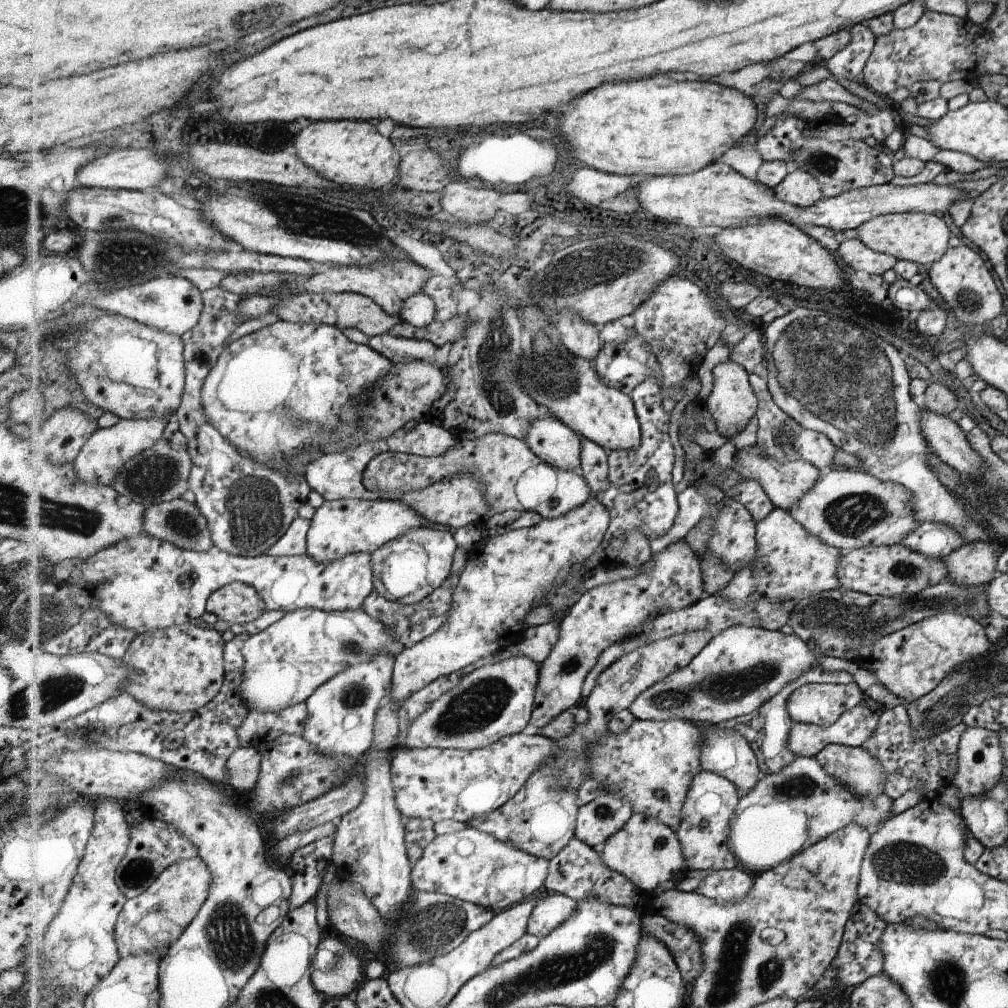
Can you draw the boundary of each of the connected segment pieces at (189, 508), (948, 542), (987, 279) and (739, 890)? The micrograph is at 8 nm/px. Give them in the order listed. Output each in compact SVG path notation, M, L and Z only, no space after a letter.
M178 498L172 501L147 506L145 509L145 534L176 544L189 550L213 550L215 541L209 530L208 520L196 501Z
M937 522L920 523L920 526L905 536L902 540L905 548L911 548L913 552L919 552L923 556L929 556L939 560L949 556L951 552L963 546L963 538L951 530L947 524L937 524Z
M967 246L950 247L939 260L931 263L928 278L941 300L949 304L957 320L967 324L983 324L994 319L1001 312L1001 294L997 292L989 270L981 256Z
M735 866L714 871L711 875L705 876L700 881L697 891L727 906L749 894L749 890L754 885L754 879L754 874L749 873L745 868Z

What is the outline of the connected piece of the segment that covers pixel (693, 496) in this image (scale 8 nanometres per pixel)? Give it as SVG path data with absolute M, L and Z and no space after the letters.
M693 486L680 492L678 500L680 501L680 514L677 516L671 532L653 542L655 552L663 552L674 541L685 539L689 531L693 530L703 520L703 516L712 511L711 500L707 500L705 496L699 494L697 488Z

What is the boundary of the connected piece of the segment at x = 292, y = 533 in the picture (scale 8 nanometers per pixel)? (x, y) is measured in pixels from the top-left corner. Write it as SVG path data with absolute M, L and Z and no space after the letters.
M297 517L297 520L287 530L287 534L269 548L267 555L274 557L301 556L308 552L307 536L311 528L311 520Z

